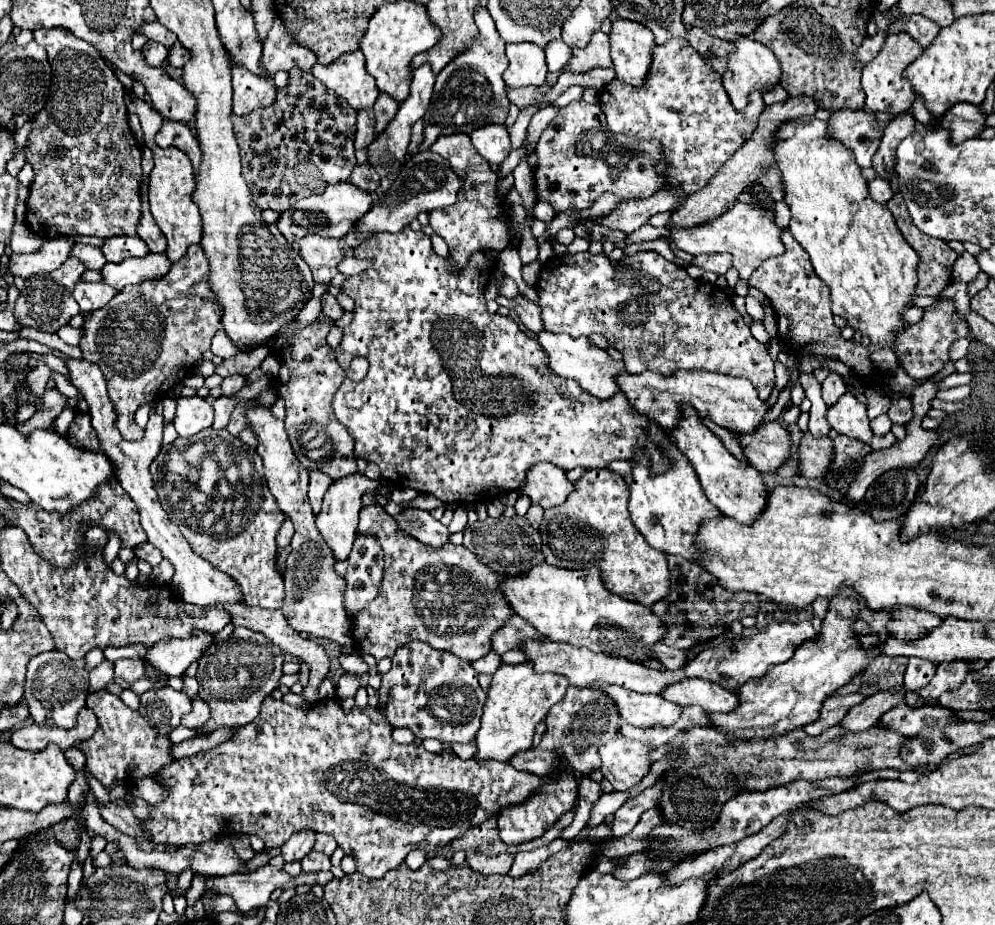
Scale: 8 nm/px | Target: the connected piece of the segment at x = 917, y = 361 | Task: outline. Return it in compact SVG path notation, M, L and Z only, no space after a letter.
M941 299L925 309L925 315L919 323L907 327L899 335L897 339L899 361L911 377L927 379L939 373L949 363L949 345L959 337L967 337L967 333L969 333L969 323L963 319L963 315L957 313L955 303L951 299Z

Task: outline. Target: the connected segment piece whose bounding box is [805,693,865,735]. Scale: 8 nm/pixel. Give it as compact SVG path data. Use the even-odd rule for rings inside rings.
M861 693L847 695L847 697L837 697L837 695L827 697L825 703L823 703L823 707L821 707L821 717L817 721L809 723L805 727L805 731L809 735L821 735L827 727L837 725L847 715L847 711L851 707L855 707L857 703L863 703L863 699L865 699L865 695L861 695Z

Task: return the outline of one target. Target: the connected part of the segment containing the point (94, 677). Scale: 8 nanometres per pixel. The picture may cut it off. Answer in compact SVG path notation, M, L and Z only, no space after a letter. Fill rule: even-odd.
M103 661L101 665L97 665L95 669L89 671L89 693L105 689L111 683L115 683L113 681L113 663Z

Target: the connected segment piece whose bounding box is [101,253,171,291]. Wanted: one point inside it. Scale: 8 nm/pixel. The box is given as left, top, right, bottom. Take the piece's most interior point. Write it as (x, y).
(117, 275)

